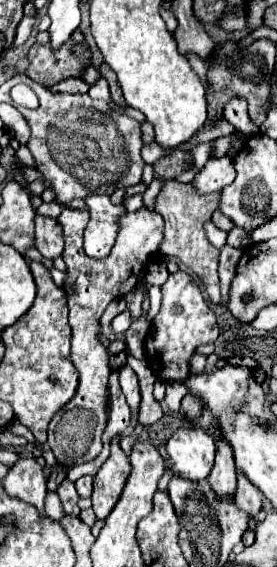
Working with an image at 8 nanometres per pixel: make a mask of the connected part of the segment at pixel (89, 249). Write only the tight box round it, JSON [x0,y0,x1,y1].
[85,195,123,259]

